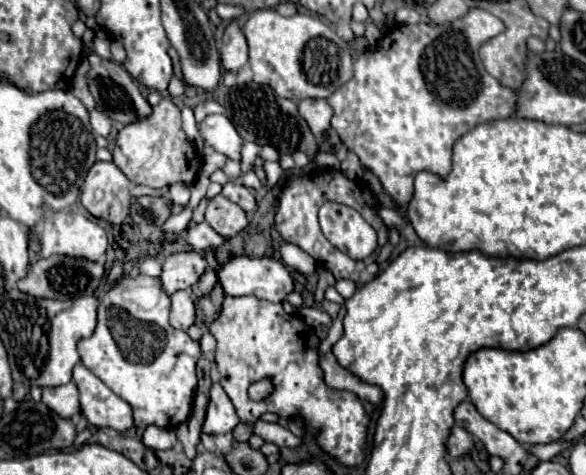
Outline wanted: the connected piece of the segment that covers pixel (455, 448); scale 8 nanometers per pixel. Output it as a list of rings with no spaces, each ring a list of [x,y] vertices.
[[[452,426],[450,436],[448,436],[448,442],[446,442],[446,448],[448,448],[450,456],[452,456],[452,458],[458,458],[458,456],[470,452],[472,446],[474,446],[472,436],[470,436],[464,428],[460,428],[460,426]]]

